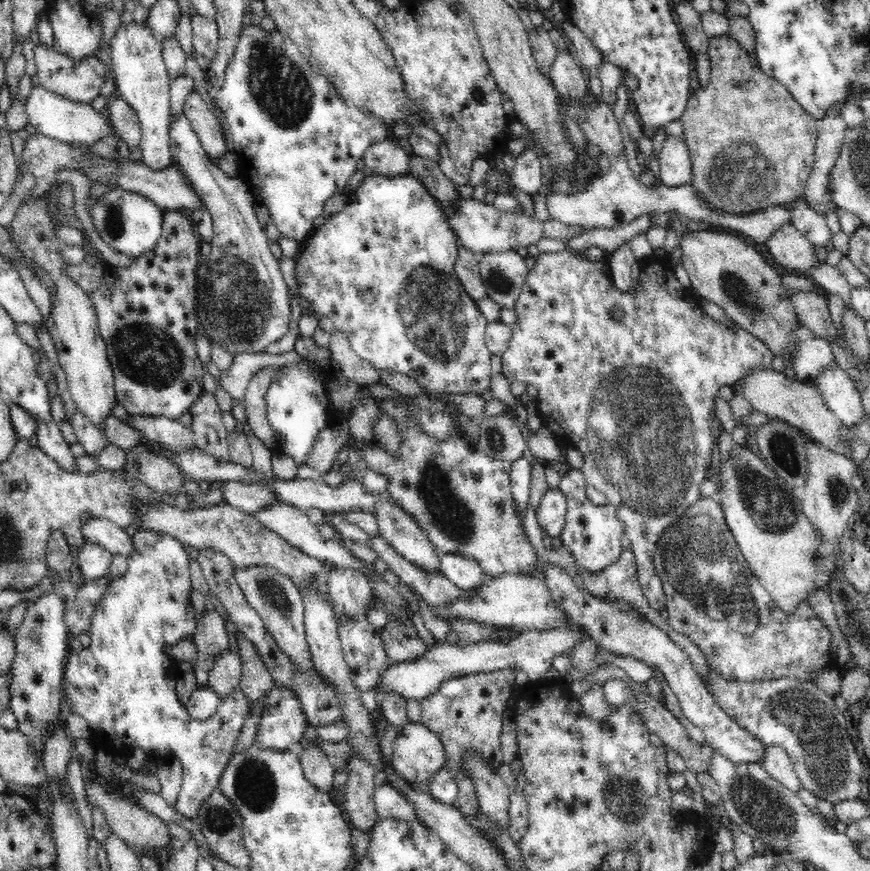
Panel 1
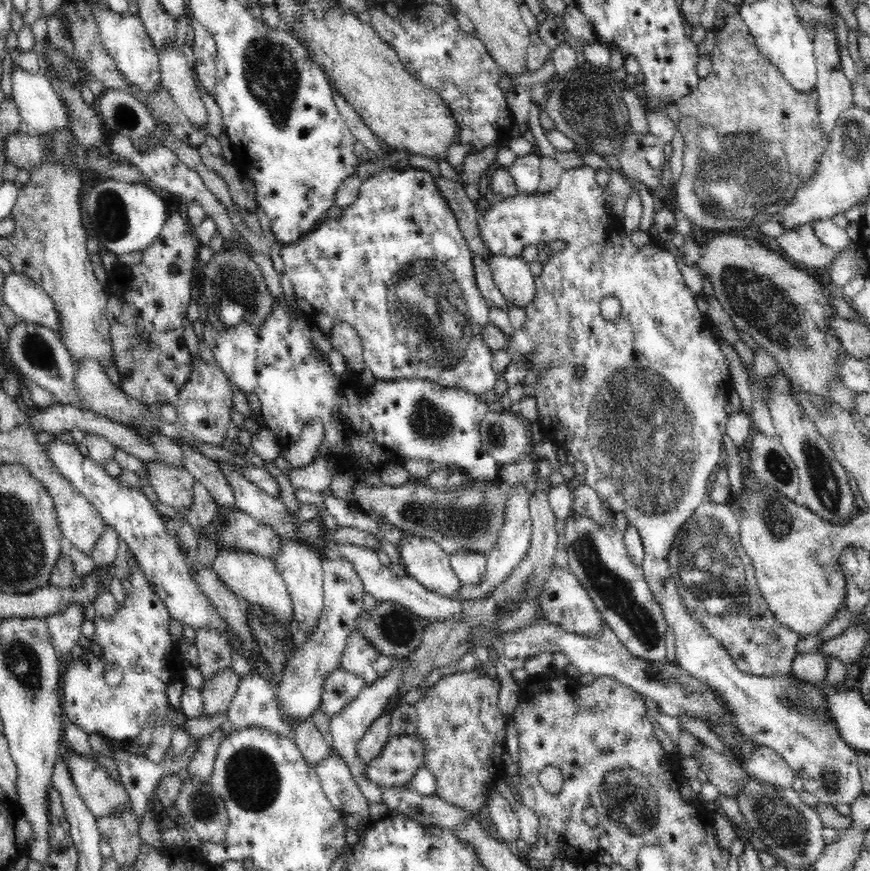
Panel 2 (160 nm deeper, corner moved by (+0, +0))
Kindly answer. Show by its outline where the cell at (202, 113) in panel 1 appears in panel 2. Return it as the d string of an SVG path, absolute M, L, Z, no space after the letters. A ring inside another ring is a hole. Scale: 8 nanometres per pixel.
M176 44L164 45L157 49L159 54L162 86L170 93L172 99L196 127L208 127L206 107L192 79L192 71L182 49Z

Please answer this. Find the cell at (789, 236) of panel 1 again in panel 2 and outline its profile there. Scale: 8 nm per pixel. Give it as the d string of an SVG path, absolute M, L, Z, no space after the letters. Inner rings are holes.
M811 223L784 231L776 241L782 254L793 266L809 272L828 268L836 254L832 248L820 242Z

